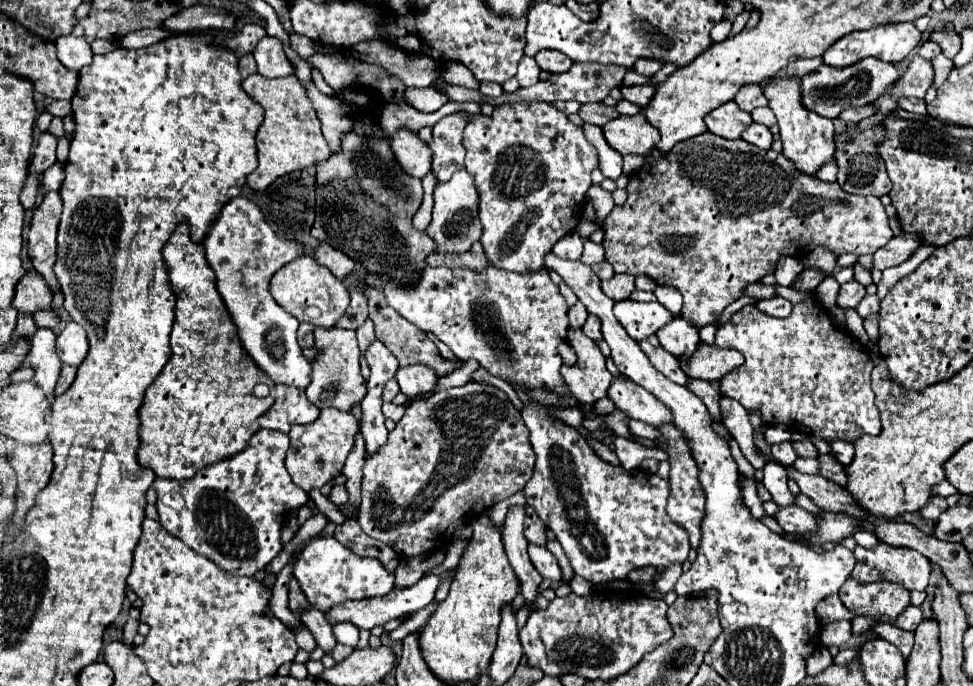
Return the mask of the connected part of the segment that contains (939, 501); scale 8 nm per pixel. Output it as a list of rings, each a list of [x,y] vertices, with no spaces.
[[[931,497],[927,505],[921,509],[921,515],[925,521],[937,521],[937,517],[947,509],[947,503],[943,497]]]

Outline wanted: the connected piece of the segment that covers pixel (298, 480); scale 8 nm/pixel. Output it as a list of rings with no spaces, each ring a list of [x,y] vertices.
[[[333,407],[321,409],[319,419],[309,425],[293,425],[293,429],[289,431],[291,447],[285,459],[285,467],[293,483],[301,487],[305,493],[309,493],[311,489],[321,489],[325,483],[341,475],[345,459],[355,445],[357,433],[359,433],[359,421],[355,419],[355,415]]]

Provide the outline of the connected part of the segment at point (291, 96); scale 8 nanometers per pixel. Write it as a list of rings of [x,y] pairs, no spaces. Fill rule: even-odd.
[[[255,73],[249,75],[241,83],[241,87],[265,111],[265,119],[257,131],[259,167],[247,177],[247,185],[253,191],[265,191],[277,177],[329,159],[331,149],[323,139],[317,113],[313,113],[313,105],[305,97],[305,89],[301,89],[301,83],[295,75],[283,79],[265,79],[259,73]]]

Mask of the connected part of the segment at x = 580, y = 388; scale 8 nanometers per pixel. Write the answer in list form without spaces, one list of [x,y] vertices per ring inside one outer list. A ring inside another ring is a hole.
[[[567,329],[567,343],[577,353],[577,363],[573,366],[562,366],[561,377],[581,403],[593,405],[595,401],[607,395],[613,375],[605,367],[605,357],[601,355],[595,341],[583,335],[581,329]]]

